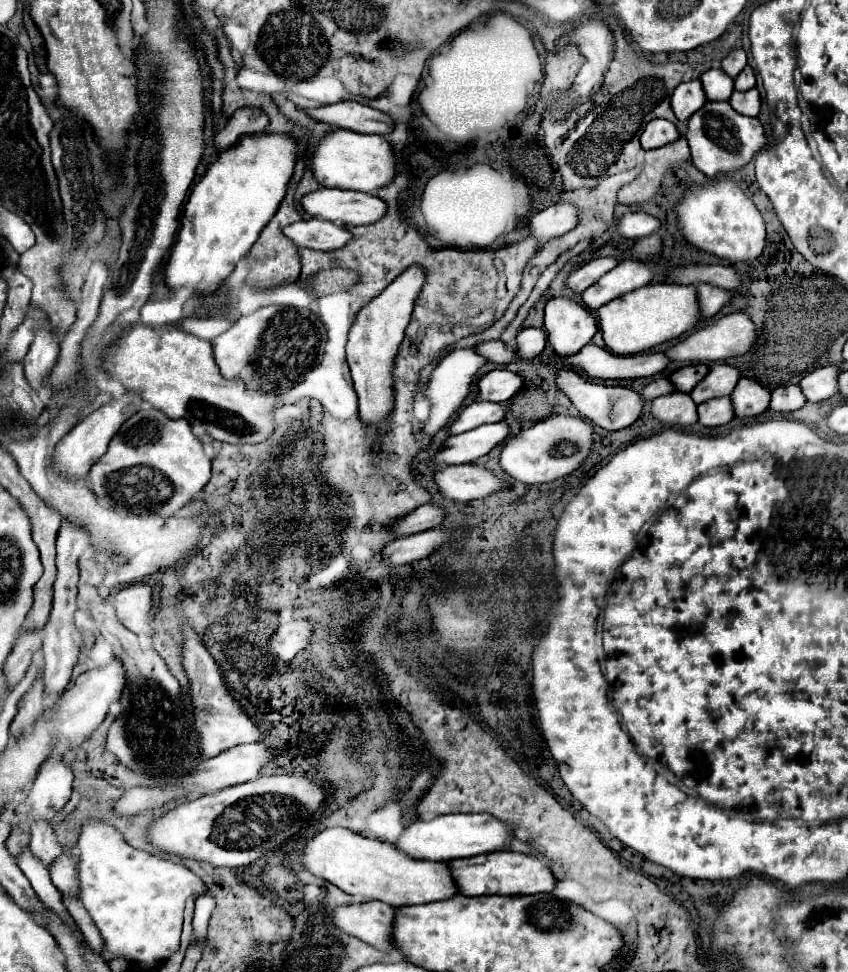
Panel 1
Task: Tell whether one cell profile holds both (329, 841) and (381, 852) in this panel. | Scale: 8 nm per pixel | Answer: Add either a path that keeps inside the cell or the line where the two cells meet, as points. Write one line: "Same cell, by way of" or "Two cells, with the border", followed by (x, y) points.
Same cell, by way of (354, 850)

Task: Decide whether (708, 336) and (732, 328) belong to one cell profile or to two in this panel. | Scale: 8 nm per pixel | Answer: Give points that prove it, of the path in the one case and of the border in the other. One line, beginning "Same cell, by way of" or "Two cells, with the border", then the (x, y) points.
Same cell, by way of (720, 330)

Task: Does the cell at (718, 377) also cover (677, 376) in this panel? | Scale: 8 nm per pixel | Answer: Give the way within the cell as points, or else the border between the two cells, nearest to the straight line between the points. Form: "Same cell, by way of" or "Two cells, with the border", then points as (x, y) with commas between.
Two cells, with the border (690, 394), (694, 387), (708, 375), (711, 366)

